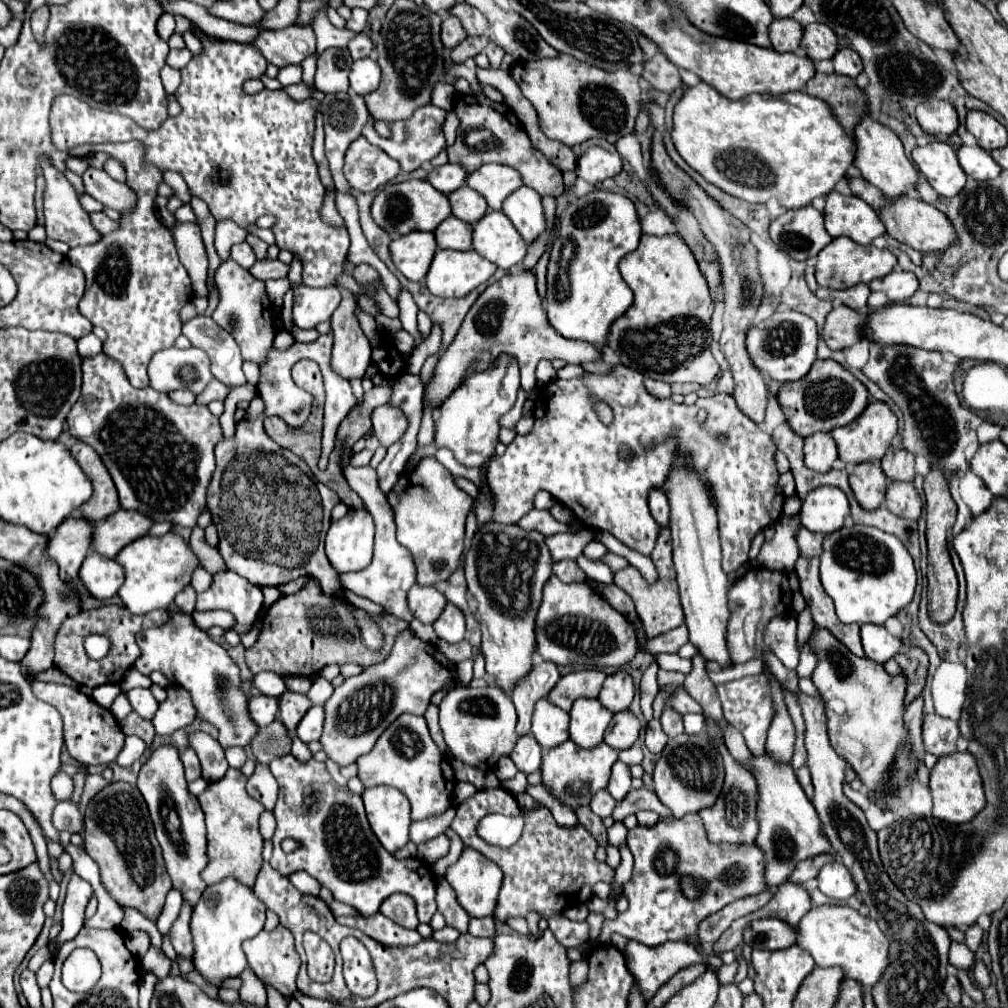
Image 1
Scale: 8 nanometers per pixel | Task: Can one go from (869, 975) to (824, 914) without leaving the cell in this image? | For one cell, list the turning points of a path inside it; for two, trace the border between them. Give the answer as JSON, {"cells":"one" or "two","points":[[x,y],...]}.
{"cells":"one","points":[[867,966],[846,940],[838,929]]}

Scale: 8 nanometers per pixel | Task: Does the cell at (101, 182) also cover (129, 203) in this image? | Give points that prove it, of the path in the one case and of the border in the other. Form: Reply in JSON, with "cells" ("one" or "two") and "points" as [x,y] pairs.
{"cells":"one","points":[[115,192]]}

